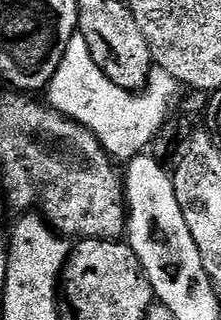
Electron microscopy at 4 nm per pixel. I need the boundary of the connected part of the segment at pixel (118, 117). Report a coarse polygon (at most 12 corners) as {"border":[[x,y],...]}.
{"border":[[76,32],[46,104],[126,163],[172,116],[181,86],[152,68],[117,87]]}

